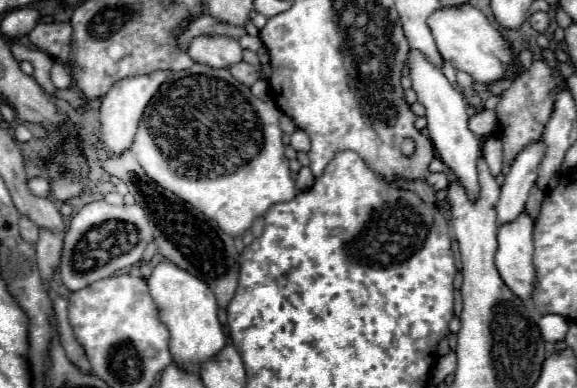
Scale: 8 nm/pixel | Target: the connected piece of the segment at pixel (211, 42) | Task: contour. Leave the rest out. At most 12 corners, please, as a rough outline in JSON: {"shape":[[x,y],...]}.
{"shape":[[197,36],[189,56],[211,68],[241,62],[237,38]]}

